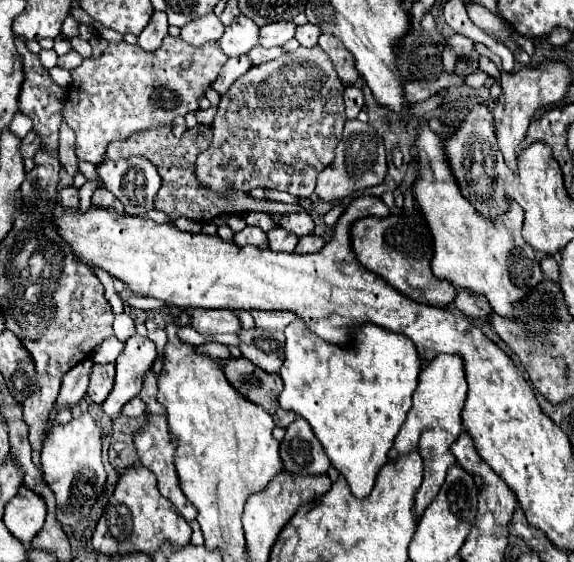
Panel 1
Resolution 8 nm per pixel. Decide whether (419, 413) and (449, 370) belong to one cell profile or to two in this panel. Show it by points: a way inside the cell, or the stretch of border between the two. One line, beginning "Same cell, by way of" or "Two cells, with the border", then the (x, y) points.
Same cell, by way of (435, 411)

